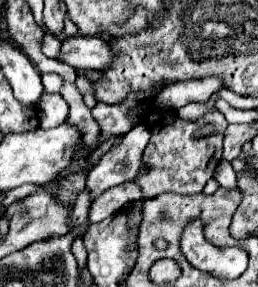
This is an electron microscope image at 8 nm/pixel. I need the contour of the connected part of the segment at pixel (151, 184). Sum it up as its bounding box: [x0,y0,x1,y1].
[135,110,227,198]

